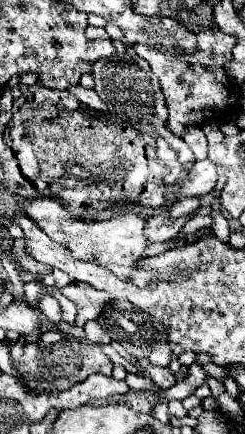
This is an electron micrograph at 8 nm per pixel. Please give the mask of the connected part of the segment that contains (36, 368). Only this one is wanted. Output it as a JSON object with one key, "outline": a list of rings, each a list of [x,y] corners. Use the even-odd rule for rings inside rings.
{"outline":[[[50,331],[50,333],[42,333],[36,343],[24,345],[24,355],[16,361],[16,369],[20,373],[26,373],[30,387],[36,387],[38,391],[42,391],[42,389],[64,391],[64,389],[70,389],[74,383],[80,383],[94,373],[112,375],[112,361],[102,351],[100,345],[88,343],[84,339],[68,337],[60,331]],[[38,381],[44,381],[46,385],[36,385]]]}

